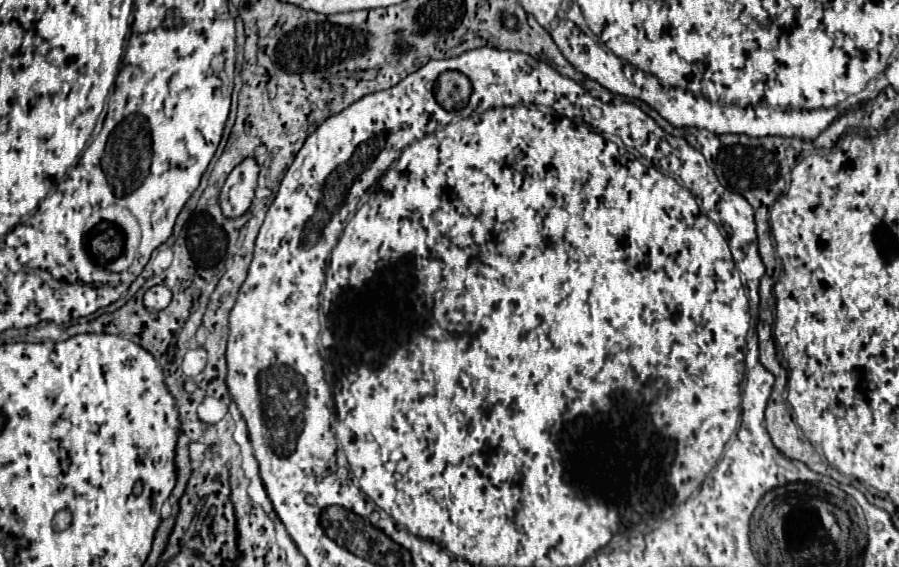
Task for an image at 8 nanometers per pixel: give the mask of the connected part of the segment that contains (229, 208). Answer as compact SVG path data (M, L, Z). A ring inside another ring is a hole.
M244 159L234 171L228 175L222 193L220 193L220 207L224 217L236 219L244 215L254 199L254 189L258 181L258 165L254 159Z

